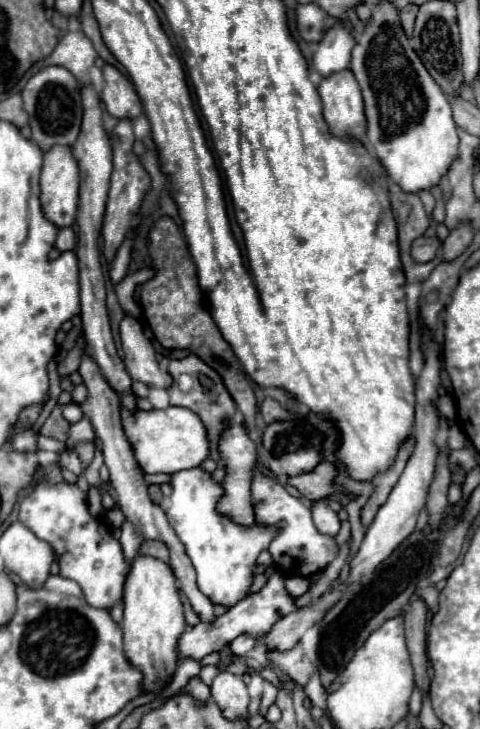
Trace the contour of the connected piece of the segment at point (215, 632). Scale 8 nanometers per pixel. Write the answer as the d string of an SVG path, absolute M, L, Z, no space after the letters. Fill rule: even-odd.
M273 571L273 575L269 577L269 581L265 583L265 587L257 593L251 593L249 597L245 597L243 601L239 601L235 607L231 607L225 615L217 617L211 623L199 623L195 627L191 627L189 631L183 633L183 637L179 639L179 653L181 659L185 657L193 657L193 659L203 659L209 653L215 653L223 647L227 647L235 637L239 635L249 635L253 639L259 639L263 635L267 635L271 631L271 627L285 615L297 611L299 607L295 605L295 597L289 595L289 591L285 589L285 577L279 571Z

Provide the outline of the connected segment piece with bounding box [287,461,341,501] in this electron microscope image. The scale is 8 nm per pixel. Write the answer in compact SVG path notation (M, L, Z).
M323 461L309 473L289 477L287 485L295 487L307 499L317 501L317 499L325 499L331 493L341 489L341 485L335 481L335 477L337 477L337 467L333 463L329 463L329 461Z

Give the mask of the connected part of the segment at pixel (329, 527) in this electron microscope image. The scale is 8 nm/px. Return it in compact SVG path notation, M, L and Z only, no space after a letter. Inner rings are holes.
M319 501L317 505L313 505L311 513L313 513L313 523L319 533L329 535L329 537L335 537L339 533L341 521L339 521L337 513L325 501Z

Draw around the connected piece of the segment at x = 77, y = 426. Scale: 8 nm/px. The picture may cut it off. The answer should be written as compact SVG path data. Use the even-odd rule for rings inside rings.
M84 416L81 421L70 426L70 432L66 441L67 448L73 448L75 444L84 441L94 441L95 432L90 421Z

